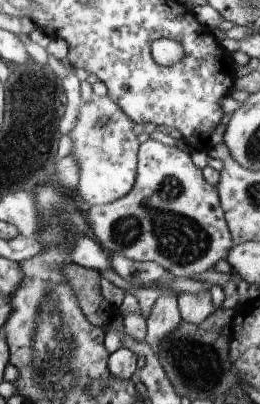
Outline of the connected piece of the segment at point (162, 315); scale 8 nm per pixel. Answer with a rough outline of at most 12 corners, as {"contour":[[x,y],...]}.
{"contour":[[160,295],[146,319],[156,354],[181,321],[178,297]]}

